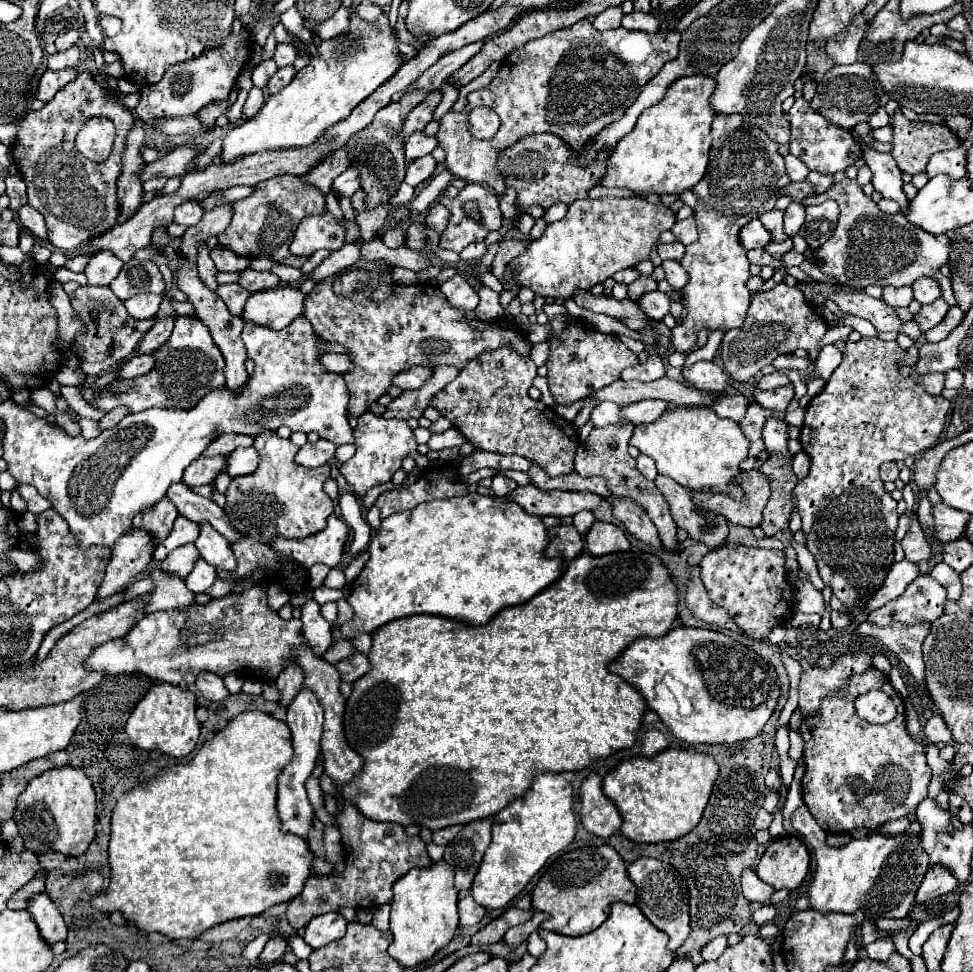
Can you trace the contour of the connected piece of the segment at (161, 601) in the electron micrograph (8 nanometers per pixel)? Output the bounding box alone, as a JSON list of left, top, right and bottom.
[146,569,196,613]

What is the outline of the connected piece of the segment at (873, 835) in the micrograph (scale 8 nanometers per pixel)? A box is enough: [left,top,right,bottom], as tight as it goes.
[792,807,928,923]

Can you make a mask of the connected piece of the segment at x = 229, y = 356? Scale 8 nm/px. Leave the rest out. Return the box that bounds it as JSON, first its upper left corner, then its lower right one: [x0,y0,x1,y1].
[152,229,248,393]

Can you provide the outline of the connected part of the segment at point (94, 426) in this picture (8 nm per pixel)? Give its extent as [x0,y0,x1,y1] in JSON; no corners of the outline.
[76,417,100,439]

